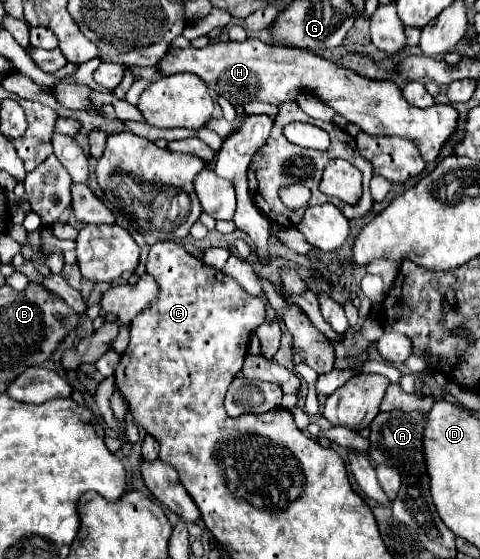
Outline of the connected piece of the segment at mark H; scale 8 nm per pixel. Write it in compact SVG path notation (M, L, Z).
M245 39L241 43L227 41L207 45L203 49L169 49L161 59L159 69L163 75L193 73L201 77L207 87L217 95L223 95L233 105L243 105L249 101L263 101L279 105L283 101L293 101L297 89L311 89L321 101L333 107L347 121L357 123L367 135L395 135L411 139L427 163L435 163L443 145L457 131L459 113L451 105L435 103L429 109L419 109L409 105L399 85L393 81L375 81L353 73L351 69L337 67L331 61L305 51L289 49L281 45L267 45L259 39Z

